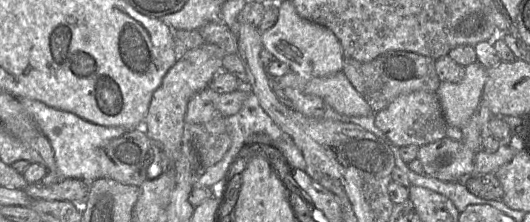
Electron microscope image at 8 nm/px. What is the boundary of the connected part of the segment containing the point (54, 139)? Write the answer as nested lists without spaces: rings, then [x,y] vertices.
[[[17,98],[30,115],[40,132],[48,139],[55,158],[55,171],[47,172],[41,184],[52,185],[64,179],[78,179],[91,183],[104,175],[100,168],[100,151],[112,140],[128,130],[123,127],[107,127],[86,121],[74,113],[58,110],[28,98]]]

